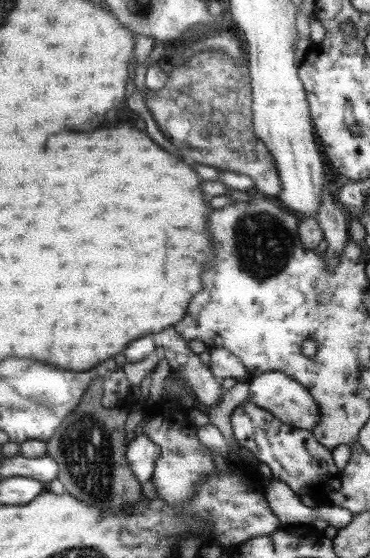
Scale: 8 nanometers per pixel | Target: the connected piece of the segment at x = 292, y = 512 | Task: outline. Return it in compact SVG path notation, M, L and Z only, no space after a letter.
M270 480L264 482L264 497L270 511L281 524L295 526L311 524L315 519L326 521L327 525L336 530L350 523L352 514L344 508L330 503L312 504L300 499L285 483Z

